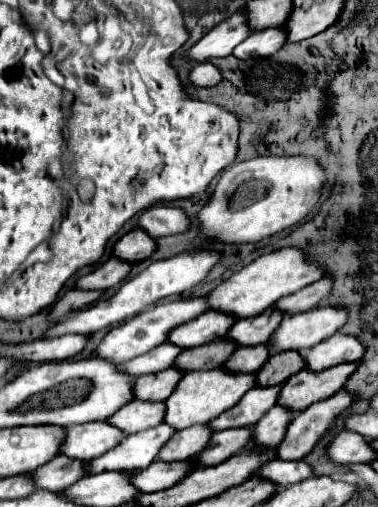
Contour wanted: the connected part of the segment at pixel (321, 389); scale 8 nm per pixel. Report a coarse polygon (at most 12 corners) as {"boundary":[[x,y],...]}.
{"boundary":[[359,362],[285,382],[277,404],[293,412],[339,392]]}

